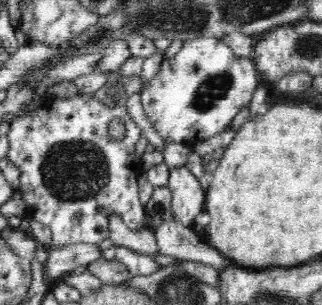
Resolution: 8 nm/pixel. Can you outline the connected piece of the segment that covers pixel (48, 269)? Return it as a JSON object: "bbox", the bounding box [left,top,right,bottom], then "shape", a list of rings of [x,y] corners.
{"bbox":[43,244,103,283],"shape":[[[74,244],[69,246],[47,247],[48,259],[43,265],[46,275],[54,283],[65,277],[74,269],[87,266],[89,263],[103,257],[98,244]]]}

